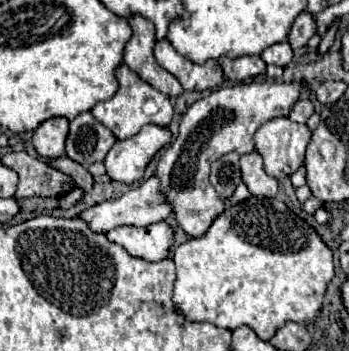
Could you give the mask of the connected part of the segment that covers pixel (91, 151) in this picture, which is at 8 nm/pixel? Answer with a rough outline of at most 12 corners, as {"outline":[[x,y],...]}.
{"outline":[[90,112],[70,122],[66,156],[104,162],[114,134]]}

